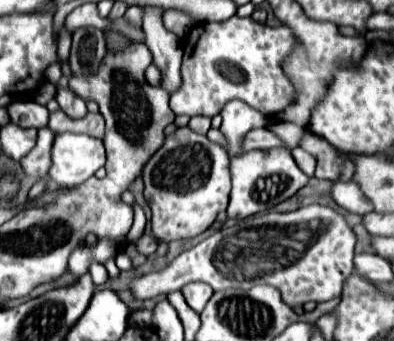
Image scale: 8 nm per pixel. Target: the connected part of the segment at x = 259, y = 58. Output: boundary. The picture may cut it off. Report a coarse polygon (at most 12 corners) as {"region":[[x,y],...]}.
{"region":[[252,17],[186,35],[176,115],[240,99],[274,117],[294,99],[286,25]]}

